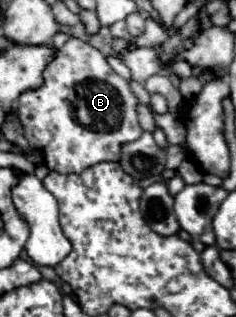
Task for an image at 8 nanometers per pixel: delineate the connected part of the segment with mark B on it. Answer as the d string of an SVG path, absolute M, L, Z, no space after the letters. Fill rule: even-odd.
M69 39L47 65L43 87L19 97L17 115L27 141L43 153L47 169L81 173L101 161L119 161L121 145L141 137L137 105L127 79L117 75L105 55L81 39Z

